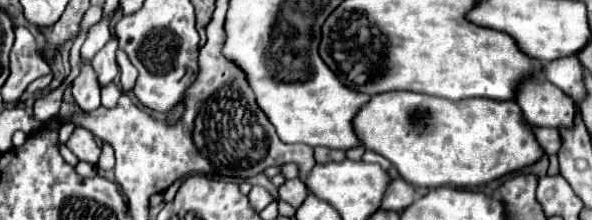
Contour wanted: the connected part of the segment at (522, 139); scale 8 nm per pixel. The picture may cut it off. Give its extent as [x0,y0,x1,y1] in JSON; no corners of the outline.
[353,91,543,187]

